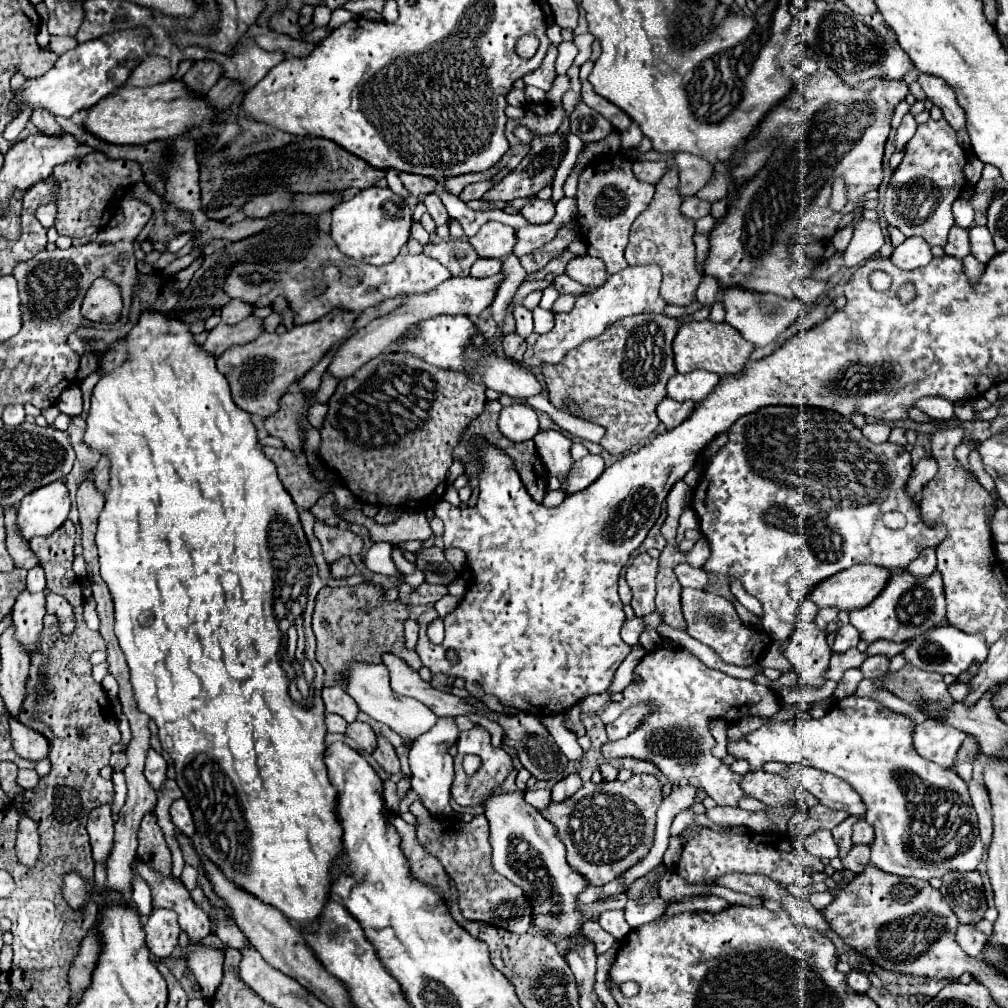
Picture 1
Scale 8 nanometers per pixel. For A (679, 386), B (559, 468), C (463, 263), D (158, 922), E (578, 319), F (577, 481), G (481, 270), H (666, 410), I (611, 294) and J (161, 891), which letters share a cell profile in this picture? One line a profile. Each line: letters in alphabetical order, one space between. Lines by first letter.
A
B
C
D
E I
F
G
H
J

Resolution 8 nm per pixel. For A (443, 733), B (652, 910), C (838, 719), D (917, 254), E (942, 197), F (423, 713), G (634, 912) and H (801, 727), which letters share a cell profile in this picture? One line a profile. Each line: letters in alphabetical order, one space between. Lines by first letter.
A
B G
C H
D
E
F

